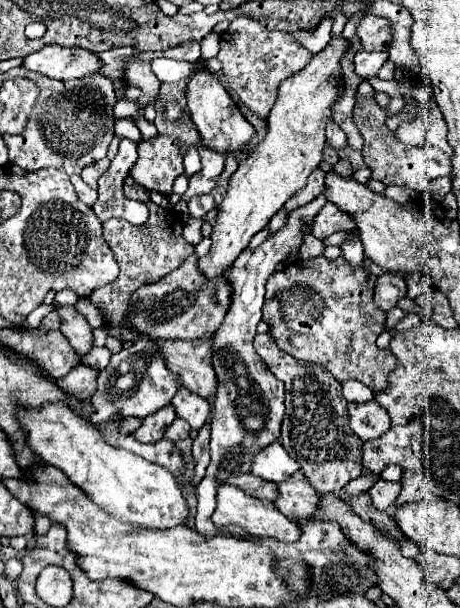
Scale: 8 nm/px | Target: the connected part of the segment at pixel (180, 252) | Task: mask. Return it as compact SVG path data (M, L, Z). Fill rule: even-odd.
M125 185L123 193L127 199L143 201L149 207L151 215L147 219L147 223L143 223L143 225L131 225L129 221L123 221L123 219L109 219L103 223L103 235L121 265L121 273L107 287L95 289L95 293L89 295L89 301L101 309L105 323L109 327L125 327L129 331L135 331L135 327L129 321L123 321L123 305L129 305L133 293L137 289L141 289L143 285L155 283L155 281L163 279L165 275L169 275L171 271L175 271L189 255L195 253L195 247L185 241L183 231L181 231L181 219L177 219L171 209L163 209L163 207L155 205L147 197L145 189L133 189L133 187Z

